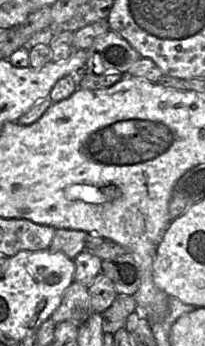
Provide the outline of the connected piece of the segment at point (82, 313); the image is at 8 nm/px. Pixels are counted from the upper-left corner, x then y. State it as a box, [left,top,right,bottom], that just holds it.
[51,281,92,326]

